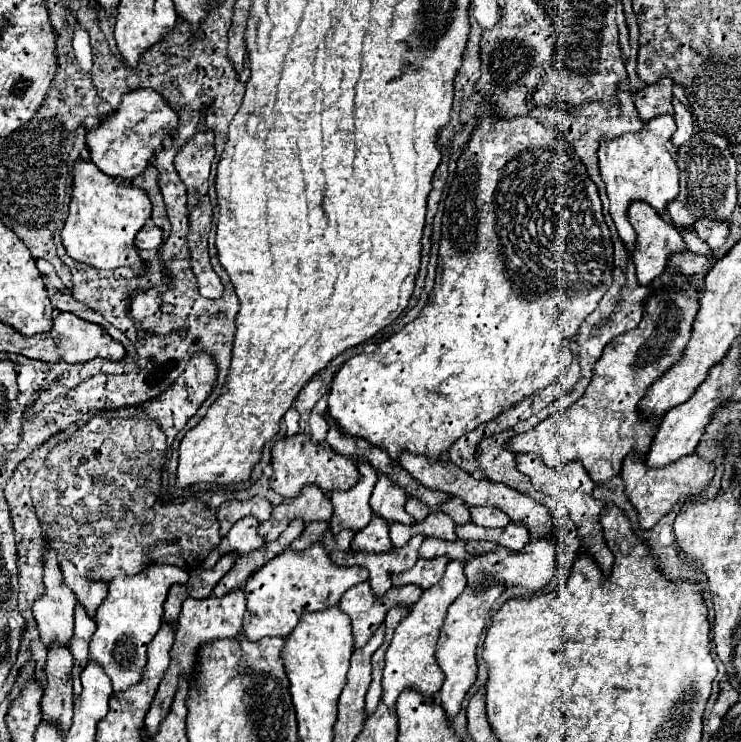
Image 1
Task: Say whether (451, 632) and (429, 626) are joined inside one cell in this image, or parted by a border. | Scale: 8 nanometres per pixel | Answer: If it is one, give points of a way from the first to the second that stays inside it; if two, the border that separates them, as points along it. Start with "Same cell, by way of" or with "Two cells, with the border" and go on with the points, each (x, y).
Two cells, with the border (437, 700), (437, 695), (441, 691), (441, 686), (444, 682), (444, 674), (437, 664), (436, 645), (449, 606), (468, 587)

